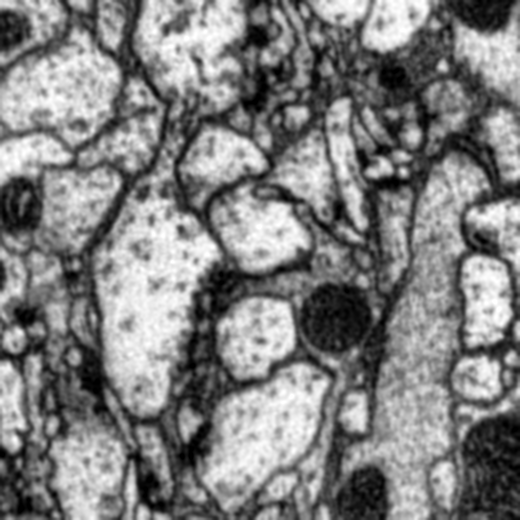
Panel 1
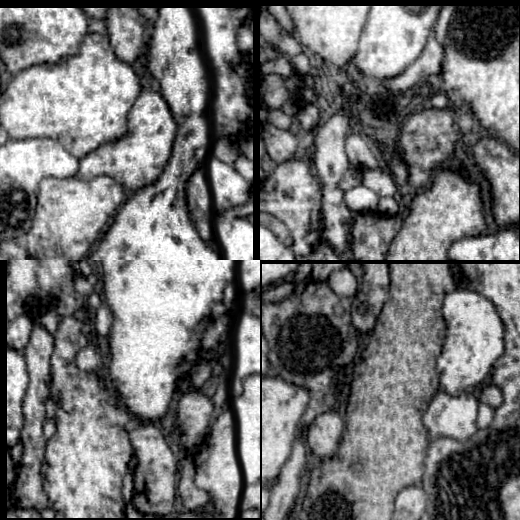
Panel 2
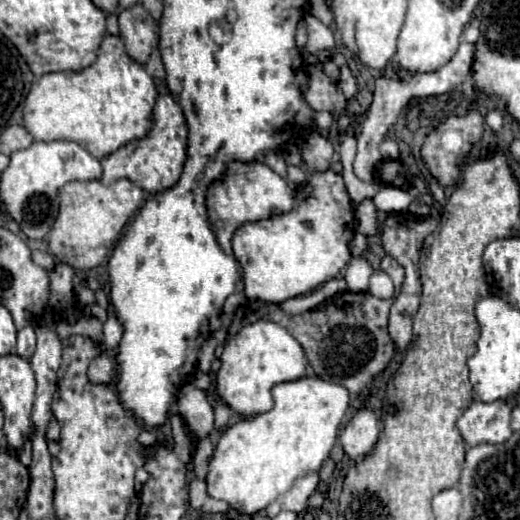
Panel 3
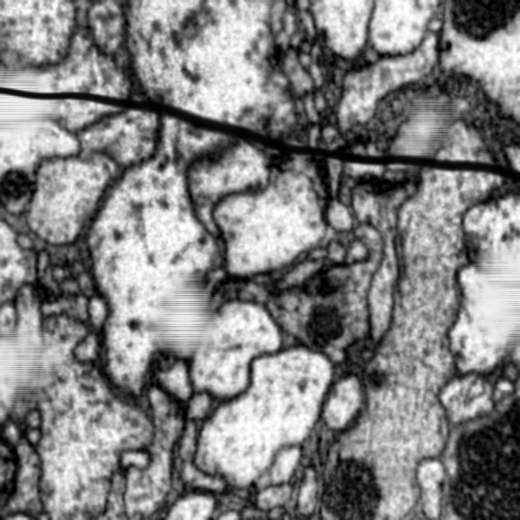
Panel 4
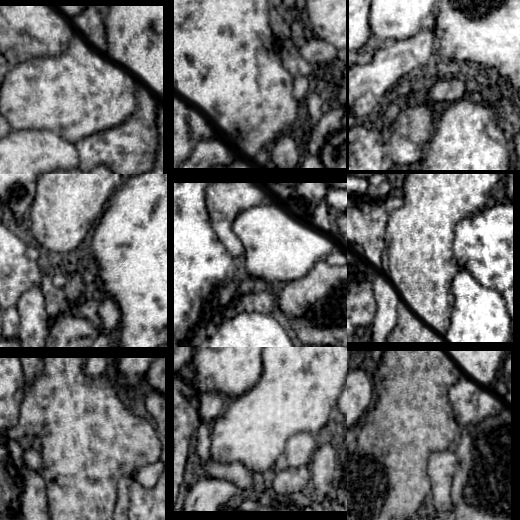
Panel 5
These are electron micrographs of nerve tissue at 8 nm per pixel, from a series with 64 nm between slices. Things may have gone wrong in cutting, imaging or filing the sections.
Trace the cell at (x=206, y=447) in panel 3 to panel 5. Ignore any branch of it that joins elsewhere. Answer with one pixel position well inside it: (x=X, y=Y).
(x=203, y=434)

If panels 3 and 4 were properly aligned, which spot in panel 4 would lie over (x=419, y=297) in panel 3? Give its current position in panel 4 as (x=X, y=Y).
(x=397, y=265)

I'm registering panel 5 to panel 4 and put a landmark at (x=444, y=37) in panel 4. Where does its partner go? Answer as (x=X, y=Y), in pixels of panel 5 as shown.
(x=442, y=25)

